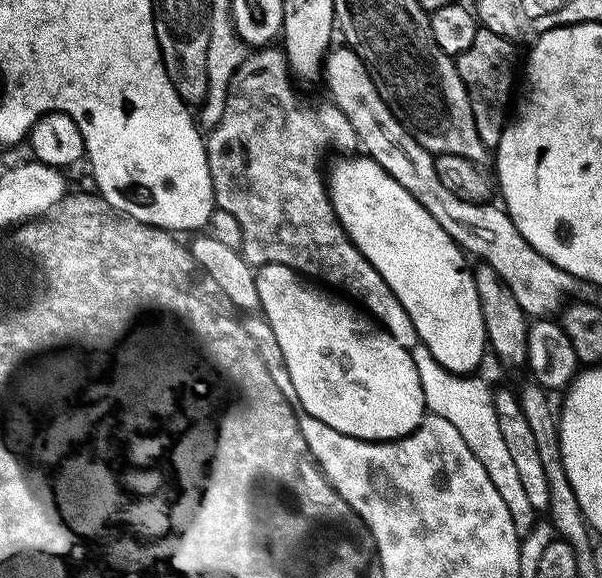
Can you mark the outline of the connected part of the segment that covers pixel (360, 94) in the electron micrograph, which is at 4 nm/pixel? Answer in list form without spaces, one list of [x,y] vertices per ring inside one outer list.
[[[334,47],[327,52],[320,73],[323,78],[326,76],[326,89],[330,92],[328,95],[331,102],[341,110],[349,123],[352,124],[353,131],[358,136],[359,146],[365,148],[363,150],[367,153],[367,156],[384,167],[413,198],[416,198],[417,202],[436,219],[436,223],[439,223],[440,227],[457,243],[460,249],[472,257],[473,255],[480,257],[479,260],[492,266],[493,270],[500,275],[502,281],[512,291],[516,303],[520,304],[521,309],[526,312],[527,316],[542,319],[559,312],[561,307],[569,300],[567,298],[569,293],[574,292],[578,287],[577,278],[556,267],[550,260],[545,259],[539,252],[535,251],[532,245],[520,235],[519,229],[511,221],[510,214],[501,206],[490,205],[491,203],[486,201],[472,202],[460,199],[458,195],[452,194],[452,191],[449,191],[448,187],[440,182],[440,175],[437,174],[435,167],[435,156],[418,144],[406,128],[395,119],[394,113],[380,98],[380,93],[372,83],[370,72],[367,71],[360,55],[356,55],[356,51],[349,47],[341,48]]]

